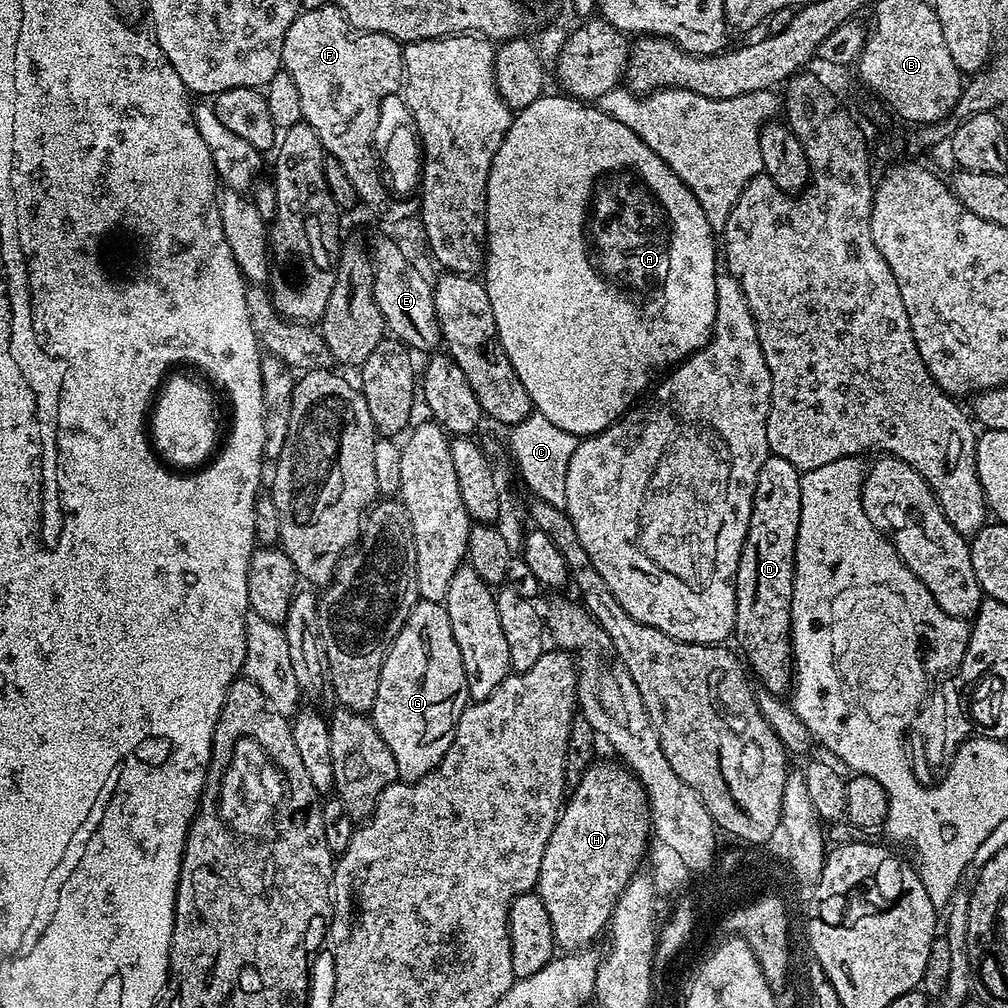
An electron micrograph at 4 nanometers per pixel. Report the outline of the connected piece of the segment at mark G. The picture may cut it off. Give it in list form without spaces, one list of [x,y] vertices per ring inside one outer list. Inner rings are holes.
[[[419,599],[410,610],[402,630],[396,635],[394,642],[388,648],[386,658],[382,662],[382,674],[378,678],[378,694],[374,698],[374,706],[370,713],[370,719],[374,722],[378,734],[382,734],[382,742],[386,742],[386,746],[390,746],[390,754],[394,754],[394,766],[398,766],[398,777],[401,781],[420,780],[440,765],[446,750],[450,750],[450,742],[454,738],[454,730],[458,726],[458,718],[462,718],[464,709],[468,707],[469,703],[470,697],[466,686],[466,670],[462,670],[462,654],[458,654],[458,642],[454,642],[454,630],[450,630],[450,614],[444,609],[444,605],[441,602]]]

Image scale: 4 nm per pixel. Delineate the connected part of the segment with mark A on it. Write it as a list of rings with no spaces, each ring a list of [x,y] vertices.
[[[545,94],[534,102],[530,102],[530,106],[519,109],[512,117],[512,125],[508,127],[508,133],[502,146],[498,146],[498,154],[494,154],[494,162],[490,166],[490,178],[488,179],[488,243],[482,279],[484,289],[490,294],[490,306],[494,306],[494,322],[498,326],[498,338],[506,350],[506,358],[510,358],[510,366],[514,366],[518,378],[522,378],[522,386],[526,386],[526,394],[530,394],[533,409],[541,412],[546,418],[550,418],[550,422],[554,422],[554,426],[574,434],[577,438],[583,438],[592,436],[595,432],[601,432],[604,428],[609,428],[614,421],[619,420],[629,408],[641,399],[640,391],[648,383],[650,383],[649,385],[653,383],[652,375],[655,372],[661,371],[660,373],[663,373],[669,366],[675,366],[681,360],[687,360],[698,349],[704,348],[708,344],[708,339],[712,337],[712,327],[716,317],[718,236],[713,232],[706,214],[702,211],[702,206],[698,206],[698,198],[694,198],[694,194],[688,189],[686,182],[682,182],[682,178],[678,178],[678,174],[674,174],[674,170],[670,170],[670,166],[666,166],[666,162],[662,162],[662,158],[658,158],[658,154],[654,154],[654,150],[650,150],[650,146],[646,146],[646,142],[642,142],[642,138],[638,138],[638,134],[634,134],[634,130],[630,130],[630,126],[622,126],[622,122],[607,116],[599,106],[589,106],[567,94],[559,95]]]

